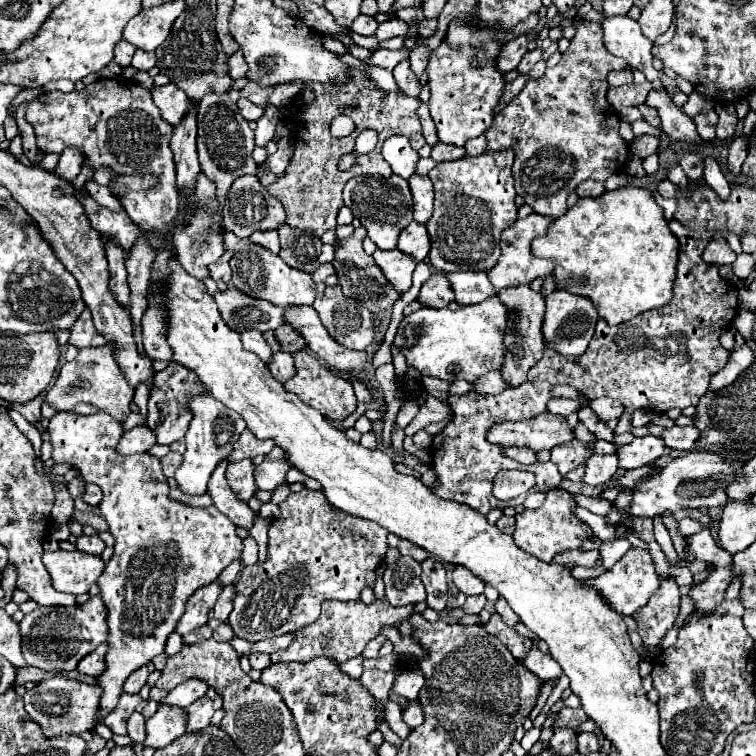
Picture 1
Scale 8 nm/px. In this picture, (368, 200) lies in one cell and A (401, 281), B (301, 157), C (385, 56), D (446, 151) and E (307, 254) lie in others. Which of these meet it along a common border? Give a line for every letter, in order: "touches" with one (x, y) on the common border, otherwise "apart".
A: touches (386, 249)
B: touches (361, 175)
C: apart
D: apart
E: apart

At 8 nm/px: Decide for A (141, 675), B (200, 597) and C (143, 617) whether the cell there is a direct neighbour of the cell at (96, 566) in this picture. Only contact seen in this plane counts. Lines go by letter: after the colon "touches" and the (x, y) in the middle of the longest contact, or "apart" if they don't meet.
A: apart
B: apart
C: touches (101, 573)

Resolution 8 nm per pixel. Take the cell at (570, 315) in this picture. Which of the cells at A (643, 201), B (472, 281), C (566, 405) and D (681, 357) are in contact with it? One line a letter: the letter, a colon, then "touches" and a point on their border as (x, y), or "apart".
A: touches (582, 296)
B: apart
C: apart
D: touches (574, 355)

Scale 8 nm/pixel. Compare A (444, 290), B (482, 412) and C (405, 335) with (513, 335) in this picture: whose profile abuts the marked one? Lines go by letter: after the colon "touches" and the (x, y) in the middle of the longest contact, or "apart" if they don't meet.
A: apart
B: touches (517, 386)
C: touches (505, 330)

